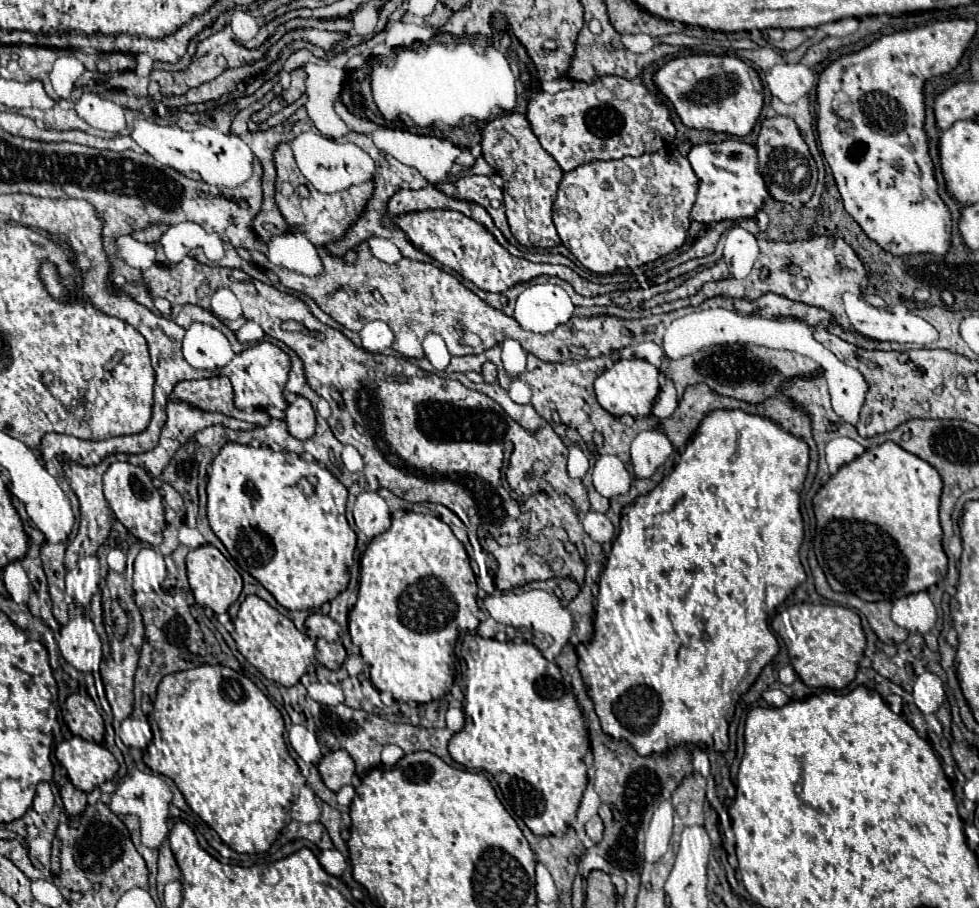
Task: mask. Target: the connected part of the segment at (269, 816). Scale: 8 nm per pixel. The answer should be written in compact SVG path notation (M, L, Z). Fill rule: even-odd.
M203 664L203 666L197 666L197 668L189 668L189 670L181 670L181 672L175 672L175 674L167 674L161 684L157 686L157 696L153 700L153 712L151 712L153 720L157 722L159 730L161 730L161 738L169 744L171 748L171 754L173 754L173 760L175 760L175 766L157 766L153 770L157 770L159 774L163 776L169 776L177 788L183 792L187 804L191 806L191 810L195 814L199 814L219 836L221 840L231 846L235 852L245 852L245 854L259 854L259 852L267 852L269 846L275 842L277 834L283 830L285 826L285 820L287 820L287 808L289 808L298 798L300 789L305 785L306 780L301 774L297 762L291 758L287 746L285 746L285 740L283 740L283 732L285 732L285 722L283 722L283 716L281 712L271 704L271 700L241 672L235 672L227 666L211 666L211 664Z

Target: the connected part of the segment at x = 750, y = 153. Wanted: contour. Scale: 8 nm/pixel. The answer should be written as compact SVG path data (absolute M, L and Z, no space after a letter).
M723 140L721 144L693 146L687 158L701 180L697 202L691 210L691 218L697 222L717 224L721 220L753 218L763 202L769 198L767 186L757 172L757 152L745 142Z

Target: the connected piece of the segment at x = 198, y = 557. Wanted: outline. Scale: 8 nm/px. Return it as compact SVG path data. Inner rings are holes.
M211 544L199 546L195 550L189 550L187 554L187 576L189 586L193 592L193 598L199 606L209 606L215 614L227 612L227 608L239 598L243 588L241 574L231 566L231 562Z

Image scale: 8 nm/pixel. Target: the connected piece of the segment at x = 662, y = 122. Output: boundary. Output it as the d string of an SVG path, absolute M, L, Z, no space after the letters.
M621 76L599 78L593 84L575 84L571 90L561 90L557 94L531 92L527 118L541 146L557 160L563 172L571 172L593 160L641 156L649 150L643 144L645 132L653 132L661 146L673 142L677 136L671 110L665 102L643 84Z

